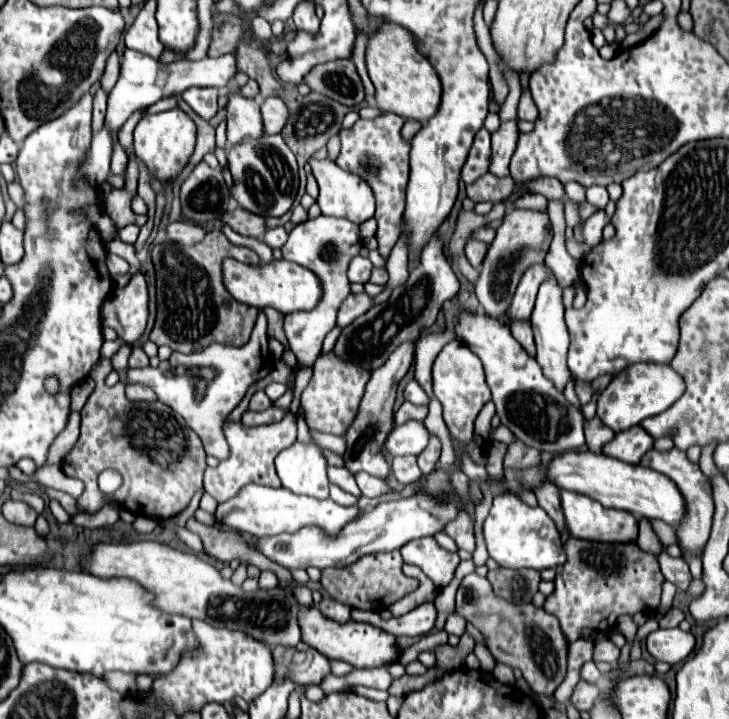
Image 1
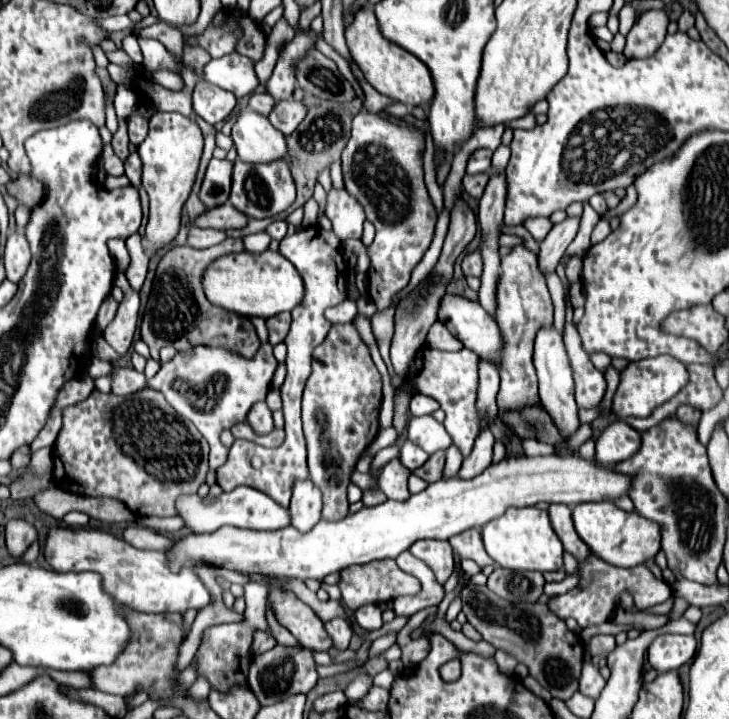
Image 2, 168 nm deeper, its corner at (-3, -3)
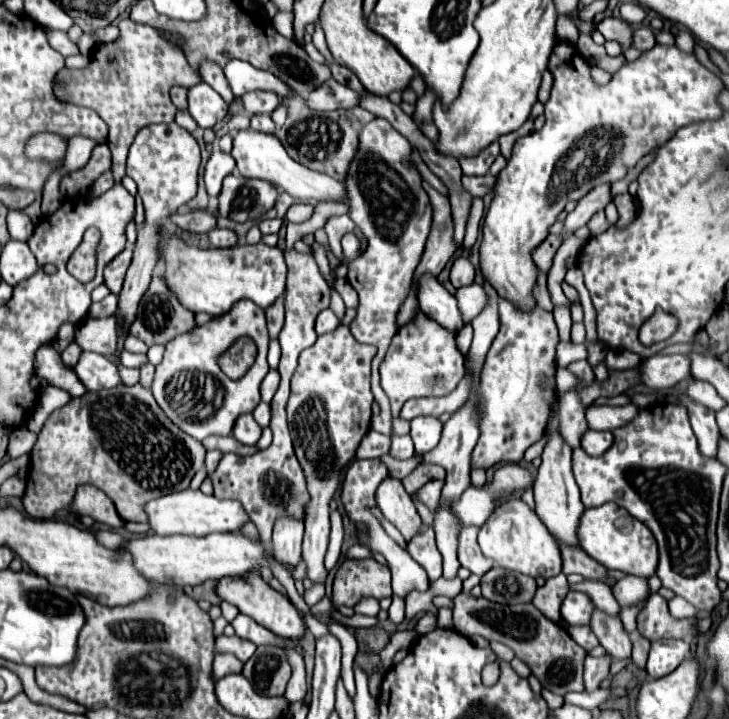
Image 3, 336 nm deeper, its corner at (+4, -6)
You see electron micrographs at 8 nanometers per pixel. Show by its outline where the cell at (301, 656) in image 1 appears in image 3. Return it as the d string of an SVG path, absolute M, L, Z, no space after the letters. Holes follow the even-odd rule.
M260 646L254 656L244 664L244 678L262 696L282 696L290 680L292 666L282 648Z

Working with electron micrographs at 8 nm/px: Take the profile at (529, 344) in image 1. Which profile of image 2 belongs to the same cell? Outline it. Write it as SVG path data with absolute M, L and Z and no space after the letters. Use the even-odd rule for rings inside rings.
M517 245L513 251L505 257L501 257L501 279L499 279L499 289L497 289L497 325L501 329L501 339L503 339L503 349L501 349L501 359L499 359L499 375L501 375L501 389L497 395L497 407L499 413L505 411L515 411L521 409L523 405L539 405L539 395L537 395L537 375L533 371L533 341L539 329L547 327L553 323L553 302L549 293L547 283L543 279L543 273L539 271L537 257L531 253L527 247Z

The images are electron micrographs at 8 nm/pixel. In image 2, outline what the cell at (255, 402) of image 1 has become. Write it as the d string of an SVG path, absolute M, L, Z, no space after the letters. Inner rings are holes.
M259 403L251 407L251 413L247 415L247 423L251 429L255 429L255 435L267 435L273 431L273 417L267 409L267 403Z

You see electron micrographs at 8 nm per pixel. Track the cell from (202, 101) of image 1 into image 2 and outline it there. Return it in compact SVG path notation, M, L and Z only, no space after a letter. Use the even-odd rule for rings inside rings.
M197 81L193 91L193 109L207 123L215 125L219 121L225 121L235 109L235 103L237 99L225 89L215 87L209 81Z

